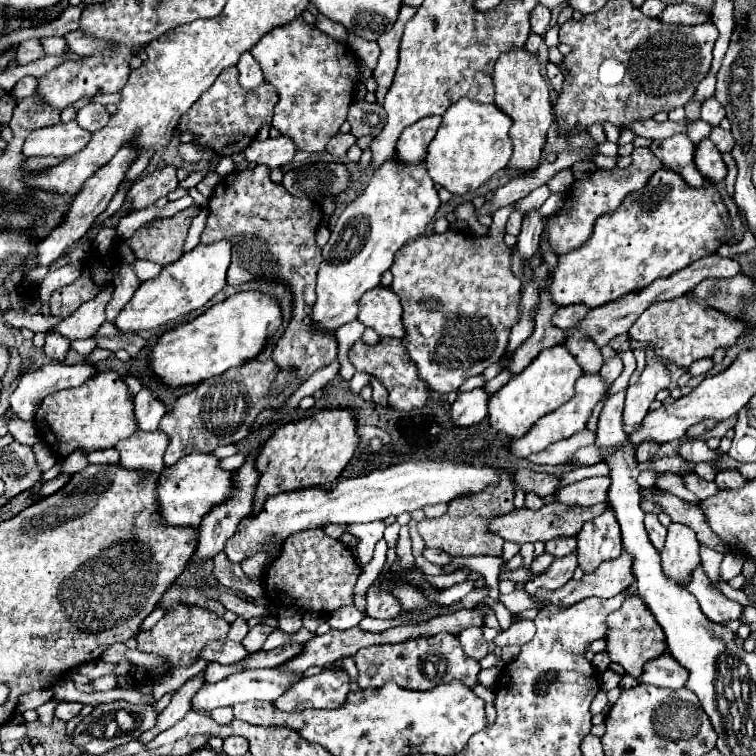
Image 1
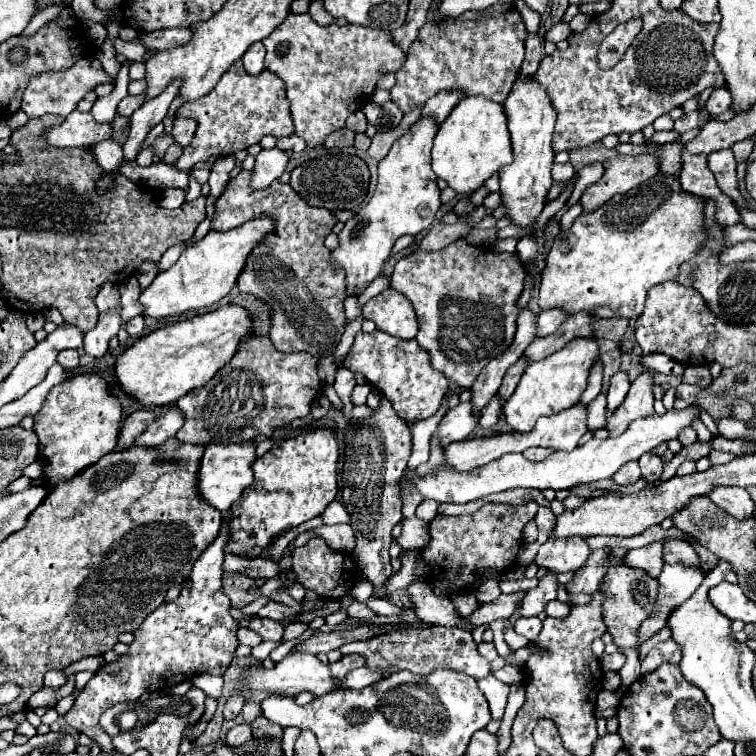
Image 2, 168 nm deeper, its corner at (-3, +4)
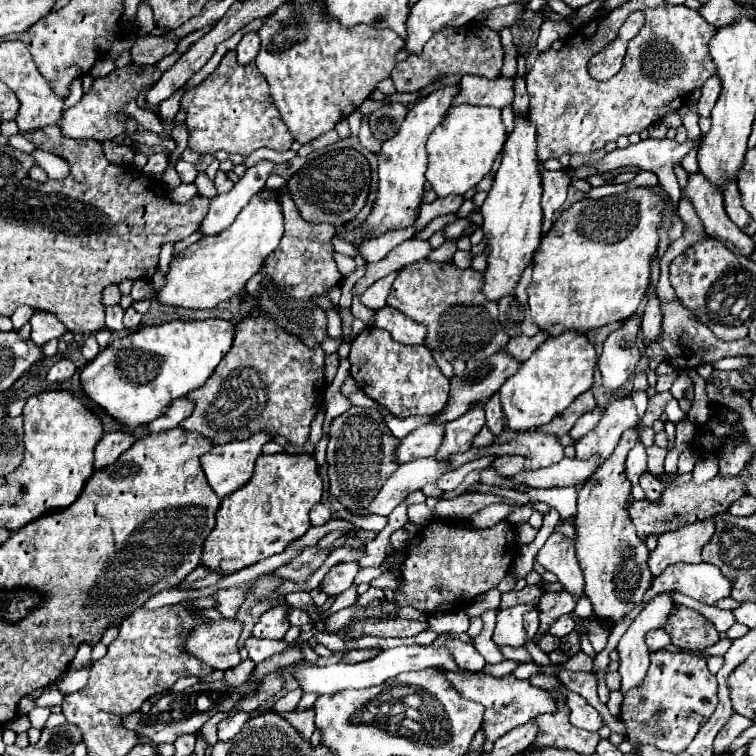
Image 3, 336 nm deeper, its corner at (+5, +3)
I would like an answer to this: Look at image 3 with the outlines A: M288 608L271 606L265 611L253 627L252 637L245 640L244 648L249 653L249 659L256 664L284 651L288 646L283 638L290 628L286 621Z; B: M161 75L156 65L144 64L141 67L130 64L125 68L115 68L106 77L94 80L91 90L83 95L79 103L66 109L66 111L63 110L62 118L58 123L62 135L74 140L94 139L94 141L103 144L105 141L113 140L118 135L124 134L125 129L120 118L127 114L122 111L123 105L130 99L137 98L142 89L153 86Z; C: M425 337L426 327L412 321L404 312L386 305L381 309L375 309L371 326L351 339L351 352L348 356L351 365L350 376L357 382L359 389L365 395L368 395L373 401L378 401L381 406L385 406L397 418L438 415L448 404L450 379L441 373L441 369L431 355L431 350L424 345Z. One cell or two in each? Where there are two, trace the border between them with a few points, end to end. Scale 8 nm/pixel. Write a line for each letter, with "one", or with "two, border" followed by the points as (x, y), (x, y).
A: two, border (252, 637), (267, 638), (282, 640)
B: one
C: two, border (371, 326), (385, 330), (400, 343), (423, 344)

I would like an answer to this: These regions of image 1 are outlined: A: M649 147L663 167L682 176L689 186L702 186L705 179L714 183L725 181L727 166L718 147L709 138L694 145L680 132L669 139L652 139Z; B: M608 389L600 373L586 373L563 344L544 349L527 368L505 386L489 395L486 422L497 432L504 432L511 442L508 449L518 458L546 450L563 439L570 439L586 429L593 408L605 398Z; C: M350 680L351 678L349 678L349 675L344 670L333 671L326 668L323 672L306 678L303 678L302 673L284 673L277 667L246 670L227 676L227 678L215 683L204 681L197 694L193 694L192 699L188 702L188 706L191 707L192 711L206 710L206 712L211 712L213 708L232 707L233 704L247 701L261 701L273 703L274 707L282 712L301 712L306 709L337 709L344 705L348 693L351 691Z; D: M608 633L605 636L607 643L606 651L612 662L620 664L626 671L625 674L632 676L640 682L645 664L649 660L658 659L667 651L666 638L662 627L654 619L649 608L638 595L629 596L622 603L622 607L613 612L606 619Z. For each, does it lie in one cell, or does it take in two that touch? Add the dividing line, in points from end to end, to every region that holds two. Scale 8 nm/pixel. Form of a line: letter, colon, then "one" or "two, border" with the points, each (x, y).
A: two, border (695, 145), (692, 152), (692, 160), (695, 168), (704, 179)
B: two, border (583, 371), (575, 379), (574, 392), (571, 398), (542, 415), (520, 437), (511, 439)
C: two, border (303, 678), (294, 681), (273, 703)
D: one

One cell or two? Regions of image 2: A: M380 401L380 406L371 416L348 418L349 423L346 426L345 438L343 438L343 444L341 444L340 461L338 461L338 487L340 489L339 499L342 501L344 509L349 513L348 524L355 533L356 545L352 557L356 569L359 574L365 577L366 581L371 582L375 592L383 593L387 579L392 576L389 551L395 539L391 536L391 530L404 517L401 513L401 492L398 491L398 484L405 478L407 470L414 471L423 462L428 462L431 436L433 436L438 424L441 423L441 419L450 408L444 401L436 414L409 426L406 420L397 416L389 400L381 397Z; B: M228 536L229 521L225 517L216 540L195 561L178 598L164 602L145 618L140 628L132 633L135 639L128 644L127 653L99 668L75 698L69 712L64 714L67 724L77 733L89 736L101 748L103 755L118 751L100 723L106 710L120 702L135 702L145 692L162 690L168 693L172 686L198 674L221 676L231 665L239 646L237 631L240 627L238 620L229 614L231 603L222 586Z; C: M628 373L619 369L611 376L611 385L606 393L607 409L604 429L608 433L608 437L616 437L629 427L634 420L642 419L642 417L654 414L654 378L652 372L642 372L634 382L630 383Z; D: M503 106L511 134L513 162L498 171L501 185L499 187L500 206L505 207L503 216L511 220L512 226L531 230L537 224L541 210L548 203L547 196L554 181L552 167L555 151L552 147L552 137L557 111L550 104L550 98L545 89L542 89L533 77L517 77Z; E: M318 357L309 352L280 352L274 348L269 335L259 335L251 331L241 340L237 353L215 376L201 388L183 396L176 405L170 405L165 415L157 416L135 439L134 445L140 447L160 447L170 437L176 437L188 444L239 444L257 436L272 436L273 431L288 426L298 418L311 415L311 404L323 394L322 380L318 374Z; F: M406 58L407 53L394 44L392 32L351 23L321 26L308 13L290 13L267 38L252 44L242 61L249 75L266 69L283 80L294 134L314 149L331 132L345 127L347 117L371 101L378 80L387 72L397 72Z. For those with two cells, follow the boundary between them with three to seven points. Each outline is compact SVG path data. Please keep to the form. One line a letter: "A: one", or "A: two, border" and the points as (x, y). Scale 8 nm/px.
A: two, border (411, 426), (411, 453), (407, 461), (407, 469)
B: one
C: two, border (630, 383), (629, 389), (621, 403), (608, 417)
D: one
E: two, border (175, 405), (181, 410), (183, 416), (183, 423), (176, 432), (176, 436)
F: two, border (262, 40), (265, 48), (263, 59), (265, 68)

